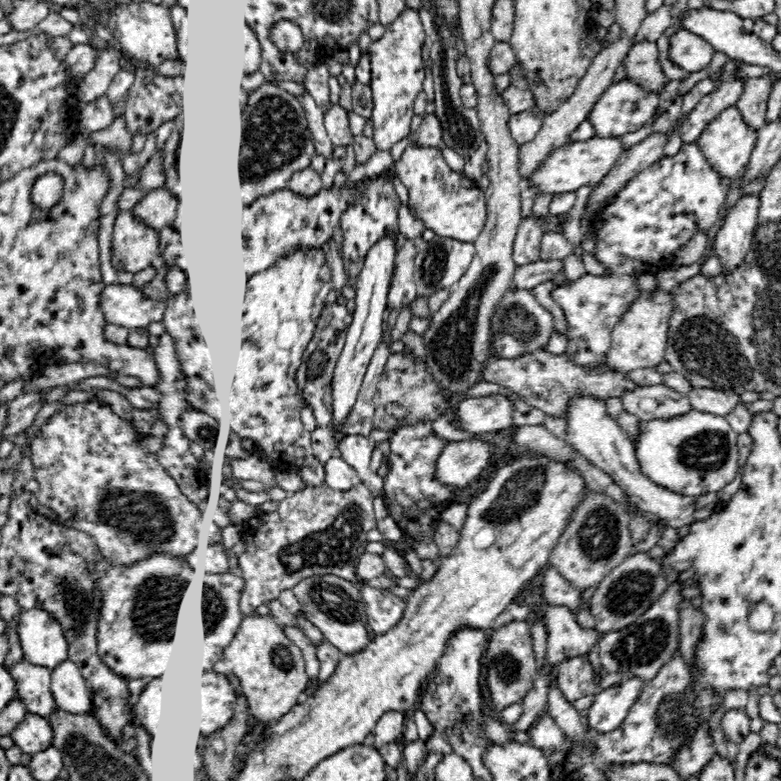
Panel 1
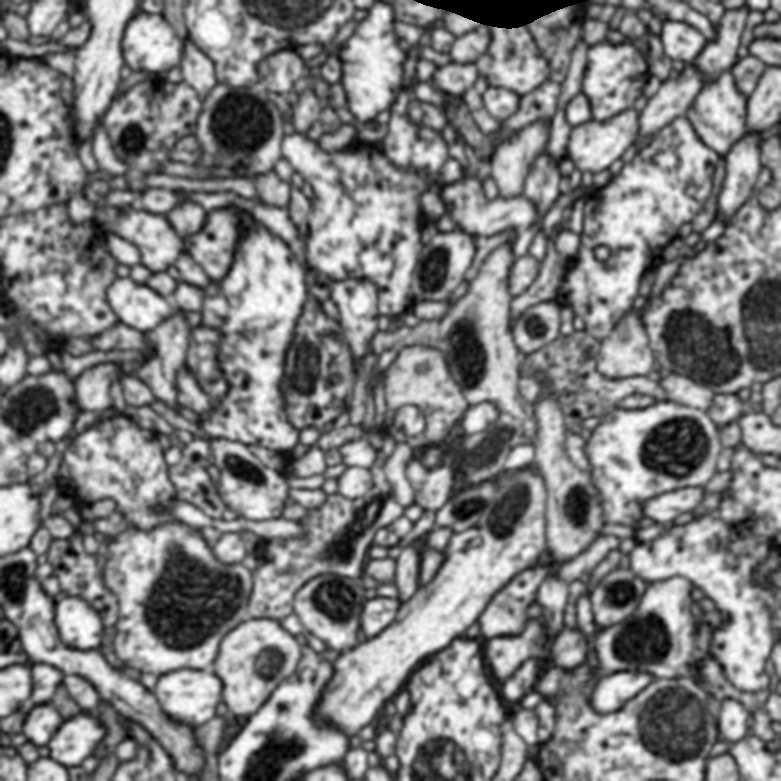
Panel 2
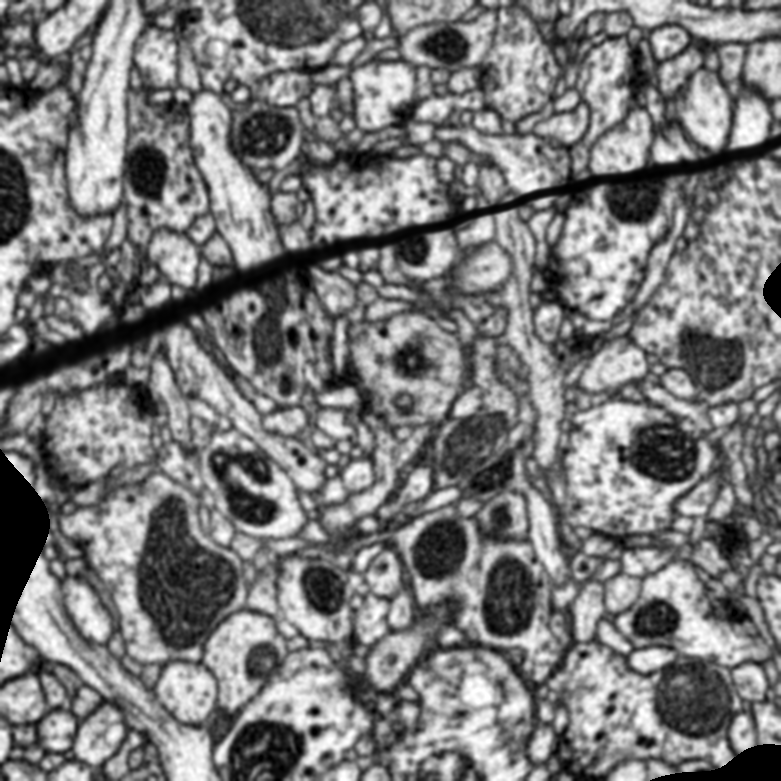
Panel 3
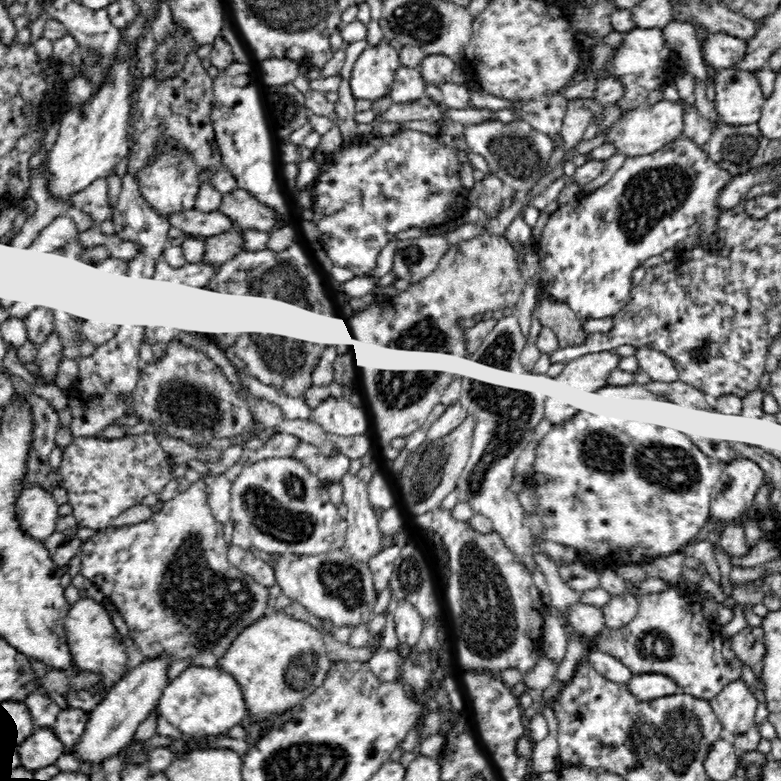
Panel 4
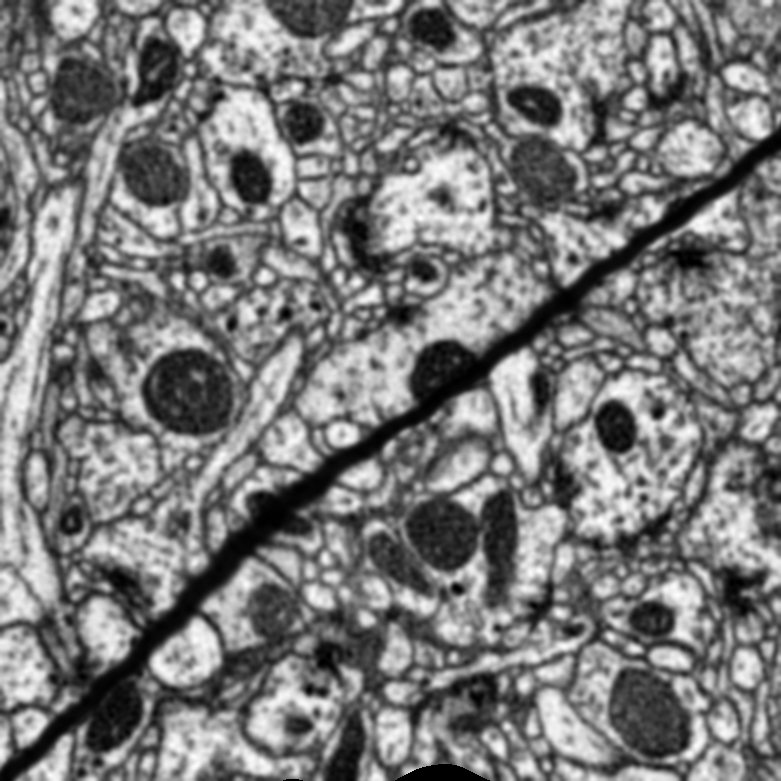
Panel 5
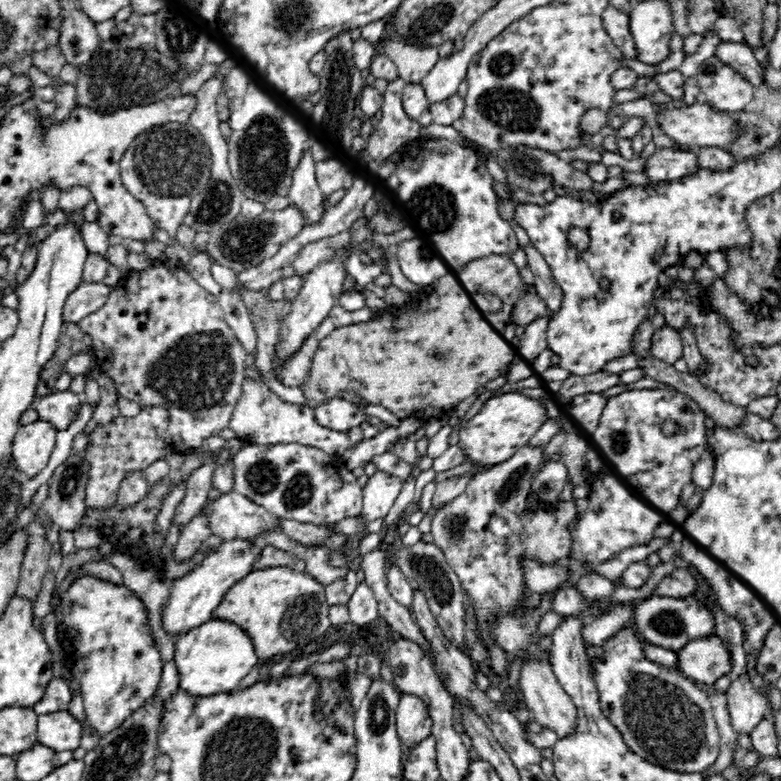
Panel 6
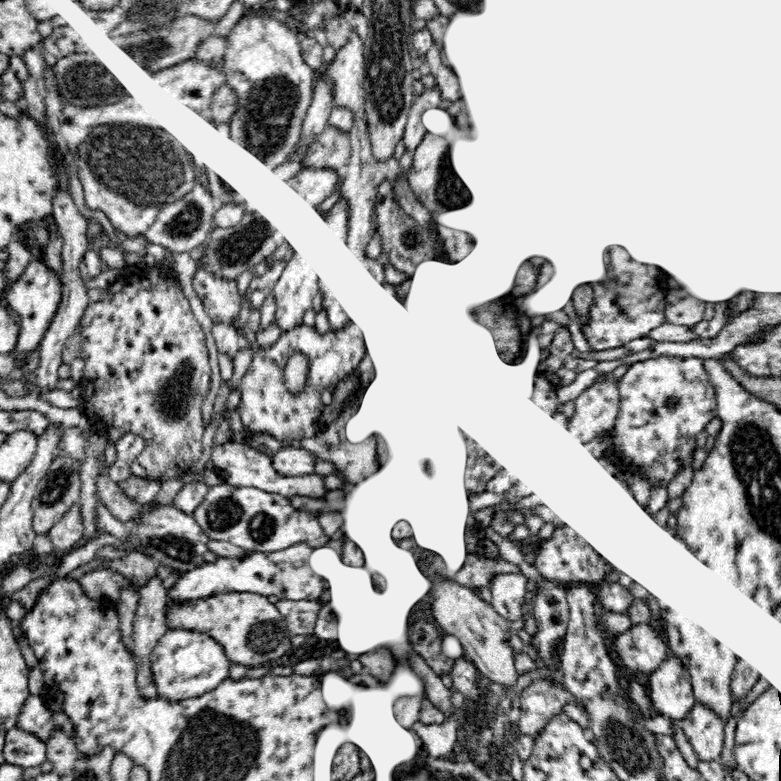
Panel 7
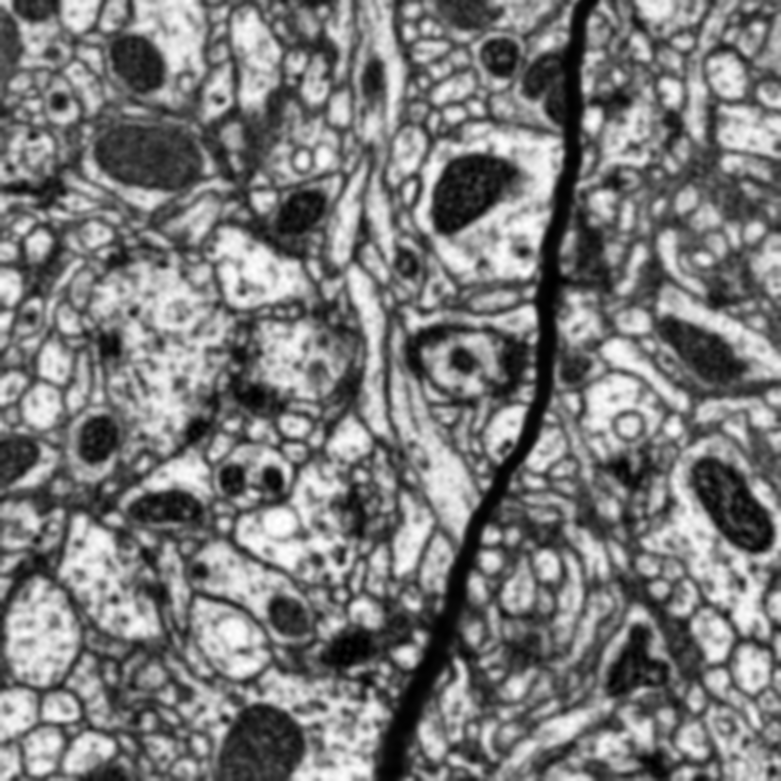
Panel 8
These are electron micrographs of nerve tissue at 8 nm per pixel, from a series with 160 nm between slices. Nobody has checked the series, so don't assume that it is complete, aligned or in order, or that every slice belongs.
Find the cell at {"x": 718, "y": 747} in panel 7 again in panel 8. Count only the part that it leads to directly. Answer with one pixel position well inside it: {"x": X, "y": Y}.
{"x": 752, "y": 668}

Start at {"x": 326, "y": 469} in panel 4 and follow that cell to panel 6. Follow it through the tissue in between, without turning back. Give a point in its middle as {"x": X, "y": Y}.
{"x": 261, "y": 418}

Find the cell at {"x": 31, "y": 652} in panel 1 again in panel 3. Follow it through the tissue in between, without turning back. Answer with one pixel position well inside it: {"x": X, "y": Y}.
{"x": 92, "y": 620}

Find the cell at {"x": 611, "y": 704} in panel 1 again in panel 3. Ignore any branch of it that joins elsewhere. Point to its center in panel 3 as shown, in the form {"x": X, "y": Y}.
{"x": 648, "y": 660}

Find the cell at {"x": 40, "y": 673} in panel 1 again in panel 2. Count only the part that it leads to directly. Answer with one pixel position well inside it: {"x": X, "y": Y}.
{"x": 47, "y": 679}

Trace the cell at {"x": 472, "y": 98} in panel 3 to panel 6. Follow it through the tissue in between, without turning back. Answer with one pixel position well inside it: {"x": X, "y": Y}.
{"x": 395, "y": 131}

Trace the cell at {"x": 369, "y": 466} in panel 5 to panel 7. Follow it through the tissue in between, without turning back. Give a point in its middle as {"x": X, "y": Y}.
{"x": 353, "y": 560}

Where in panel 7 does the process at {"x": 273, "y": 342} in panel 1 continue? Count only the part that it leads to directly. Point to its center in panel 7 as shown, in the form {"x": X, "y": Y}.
{"x": 277, "y": 90}

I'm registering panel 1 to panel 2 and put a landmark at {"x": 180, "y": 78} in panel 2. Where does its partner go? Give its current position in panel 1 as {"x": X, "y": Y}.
{"x": 175, "y": 65}

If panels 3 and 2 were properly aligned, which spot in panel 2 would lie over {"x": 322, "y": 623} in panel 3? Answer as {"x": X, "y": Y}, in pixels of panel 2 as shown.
{"x": 335, "y": 619}

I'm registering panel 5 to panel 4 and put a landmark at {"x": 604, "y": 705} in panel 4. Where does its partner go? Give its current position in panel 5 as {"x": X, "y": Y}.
{"x": 603, "y": 680}

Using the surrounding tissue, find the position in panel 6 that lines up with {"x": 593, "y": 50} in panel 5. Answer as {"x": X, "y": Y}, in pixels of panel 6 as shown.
{"x": 563, "y": 40}

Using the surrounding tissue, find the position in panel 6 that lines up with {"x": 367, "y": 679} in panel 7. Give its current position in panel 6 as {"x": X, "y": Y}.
{"x": 390, "y": 671}

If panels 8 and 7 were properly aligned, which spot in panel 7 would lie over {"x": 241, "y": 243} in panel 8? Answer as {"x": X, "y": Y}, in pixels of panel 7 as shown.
{"x": 218, "y": 260}

